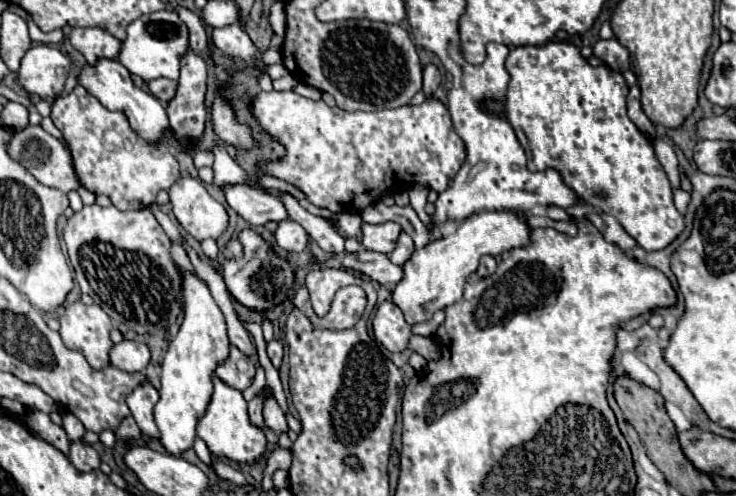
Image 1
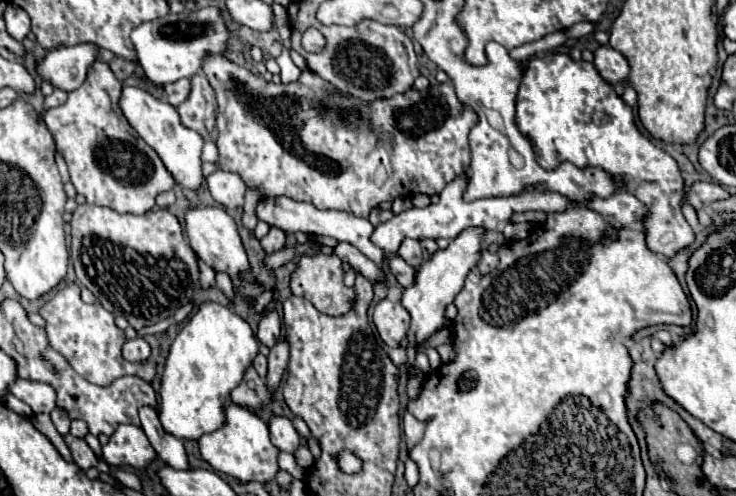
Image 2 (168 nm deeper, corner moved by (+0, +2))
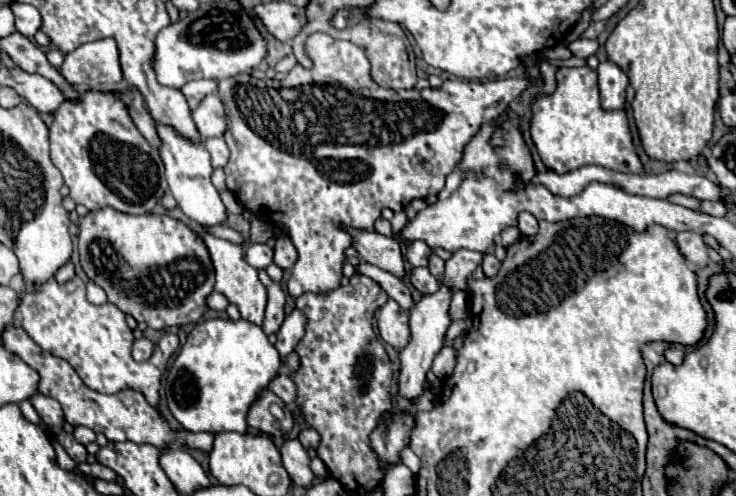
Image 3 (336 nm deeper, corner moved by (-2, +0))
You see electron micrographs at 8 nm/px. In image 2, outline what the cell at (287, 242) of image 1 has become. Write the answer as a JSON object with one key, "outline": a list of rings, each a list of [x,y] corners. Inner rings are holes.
{"outline":[[[270,227],[268,235],[260,243],[268,255],[276,253],[276,251],[284,249],[284,245],[286,245],[286,231],[282,231],[280,227]]]}

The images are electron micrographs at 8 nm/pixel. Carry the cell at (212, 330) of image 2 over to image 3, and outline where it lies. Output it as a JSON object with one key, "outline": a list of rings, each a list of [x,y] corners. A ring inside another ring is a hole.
{"outline":[[[208,319],[208,321],[198,323],[190,331],[178,357],[174,359],[174,363],[168,371],[168,377],[166,377],[166,401],[168,401],[172,415],[182,423],[182,427],[186,431],[192,431],[192,433],[200,433],[200,431],[246,433],[248,431],[248,423],[246,423],[248,409],[258,399],[258,395],[264,389],[268,389],[270,381],[280,373],[280,367],[282,367],[280,353],[268,341],[262,327],[252,325],[244,319],[240,319],[236,323],[232,323],[230,319]]]}

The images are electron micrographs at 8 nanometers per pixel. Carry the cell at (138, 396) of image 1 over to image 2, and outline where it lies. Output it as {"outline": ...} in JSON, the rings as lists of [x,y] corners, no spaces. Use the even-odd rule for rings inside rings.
{"outline":[[[144,405],[144,407],[140,407],[138,413],[140,413],[142,429],[144,429],[150,445],[158,453],[158,457],[174,469],[188,469],[188,459],[186,459],[186,451],[184,451],[182,441],[168,435],[162,429],[162,425],[158,421],[158,411],[150,405]]]}

